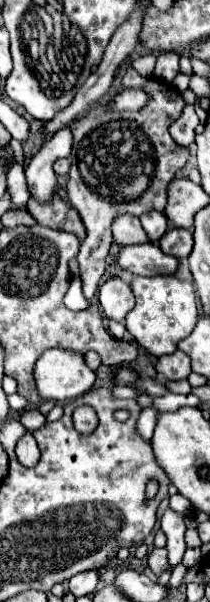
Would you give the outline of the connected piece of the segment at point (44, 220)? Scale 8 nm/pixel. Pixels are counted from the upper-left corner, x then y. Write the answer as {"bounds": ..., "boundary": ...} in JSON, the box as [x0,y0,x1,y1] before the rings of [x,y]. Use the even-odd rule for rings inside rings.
{"bounds":[27,193,85,241],"boundary":[[[57,193],[53,197],[53,201],[47,201],[47,203],[39,203],[37,199],[31,197],[27,201],[27,209],[37,219],[39,225],[49,227],[49,229],[57,229],[57,231],[69,231],[69,233],[77,235],[79,241],[85,239],[85,227],[83,227],[81,217]]]}

